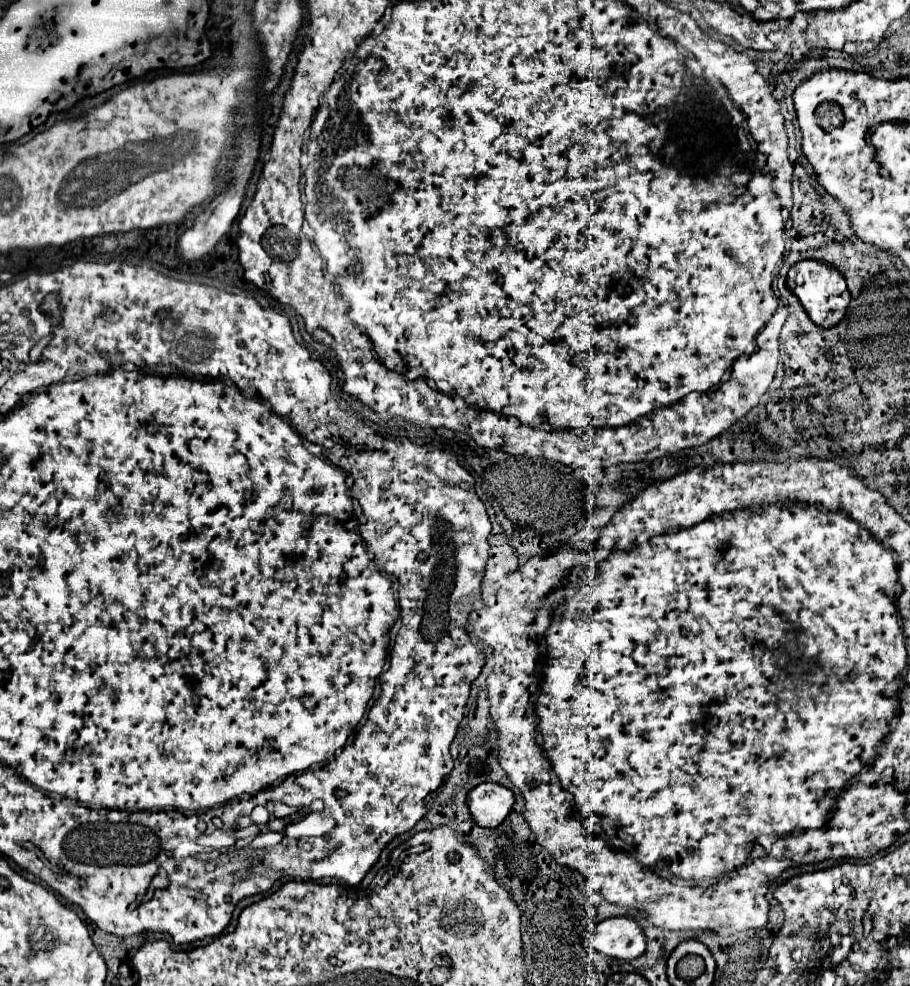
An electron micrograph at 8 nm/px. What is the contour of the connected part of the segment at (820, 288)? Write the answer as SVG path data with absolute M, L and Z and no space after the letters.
M817 260L797 262L795 266L791 266L791 270L787 274L787 286L799 298L801 306L805 308L805 312L809 314L813 324L823 326L823 328L833 328L845 318L845 310L849 306L851 294L847 290L845 278L831 264L817 262Z

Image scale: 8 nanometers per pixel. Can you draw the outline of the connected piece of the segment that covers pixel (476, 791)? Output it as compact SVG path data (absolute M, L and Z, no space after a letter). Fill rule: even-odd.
M479 784L467 794L467 808L475 824L483 828L499 826L513 806L513 792L499 784Z

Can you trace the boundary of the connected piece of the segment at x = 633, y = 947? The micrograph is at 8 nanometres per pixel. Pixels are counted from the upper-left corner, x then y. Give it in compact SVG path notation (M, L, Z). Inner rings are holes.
M607 918L591 930L591 948L607 958L633 960L645 952L645 936L631 918Z

